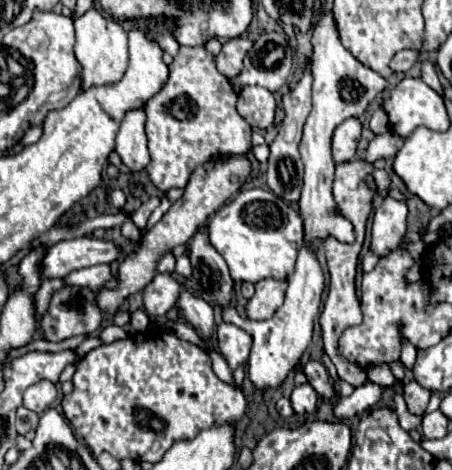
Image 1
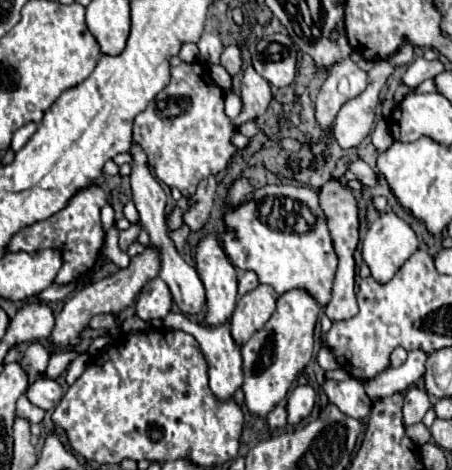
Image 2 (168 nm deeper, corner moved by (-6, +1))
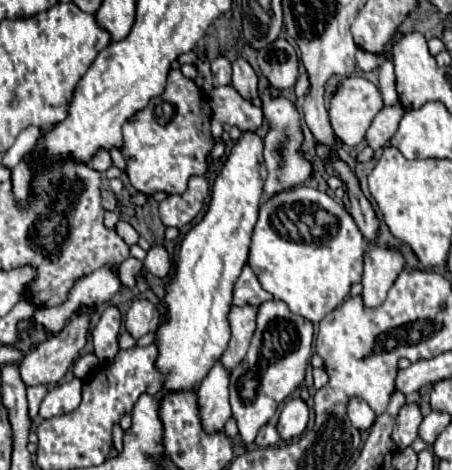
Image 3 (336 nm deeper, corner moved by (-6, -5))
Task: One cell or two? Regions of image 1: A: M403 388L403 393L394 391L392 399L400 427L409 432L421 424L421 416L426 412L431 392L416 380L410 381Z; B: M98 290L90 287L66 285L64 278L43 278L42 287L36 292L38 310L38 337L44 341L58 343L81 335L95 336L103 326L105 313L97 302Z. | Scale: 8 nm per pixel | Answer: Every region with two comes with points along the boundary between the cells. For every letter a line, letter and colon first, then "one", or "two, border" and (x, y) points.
A: two, border (403, 393), (402, 396), (407, 409), (420, 416)
B: two, border (65, 284), (50, 298), (48, 306), (40, 319)

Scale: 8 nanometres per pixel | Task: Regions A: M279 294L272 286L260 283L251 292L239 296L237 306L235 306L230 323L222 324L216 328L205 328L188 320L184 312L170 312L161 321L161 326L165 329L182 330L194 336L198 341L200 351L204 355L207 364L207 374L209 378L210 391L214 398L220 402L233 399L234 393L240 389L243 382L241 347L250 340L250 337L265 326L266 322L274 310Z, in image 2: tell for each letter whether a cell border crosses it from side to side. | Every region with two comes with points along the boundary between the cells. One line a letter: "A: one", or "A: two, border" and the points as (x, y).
A: two, border (229, 323), (231, 337), (240, 347)

